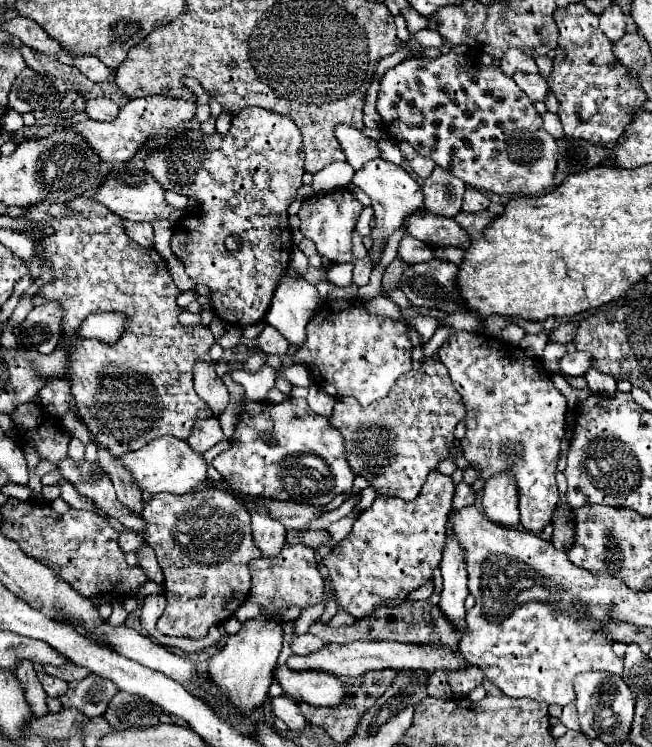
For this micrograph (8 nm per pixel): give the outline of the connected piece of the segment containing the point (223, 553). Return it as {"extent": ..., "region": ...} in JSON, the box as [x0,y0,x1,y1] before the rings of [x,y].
{"extent":[142,487,262,637],"region":[[[204,487],[202,491],[178,497],[178,505],[170,501],[148,501],[144,505],[142,517],[150,521],[150,529],[146,529],[144,539],[156,551],[156,559],[164,573],[164,593],[168,599],[168,605],[164,609],[164,615],[158,619],[156,629],[168,637],[204,637],[210,627],[222,625],[226,617],[234,615],[234,611],[246,601],[250,591],[248,563],[262,555],[252,537],[246,503],[228,489]]]}

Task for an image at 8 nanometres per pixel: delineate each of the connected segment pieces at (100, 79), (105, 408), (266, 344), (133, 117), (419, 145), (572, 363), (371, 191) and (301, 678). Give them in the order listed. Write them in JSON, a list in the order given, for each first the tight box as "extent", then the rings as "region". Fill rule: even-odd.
[{"extent":[74,55,112,83],"region":[[[78,55],[74,57],[74,65],[94,83],[104,83],[112,79],[112,69],[108,69],[98,57],[92,55]]]},{"extent":[24,197,214,457],"region":[[[78,197],[74,203],[67,204],[44,201],[32,205],[24,219],[35,225],[47,223],[54,227],[54,233],[40,239],[40,243],[44,245],[48,259],[54,263],[56,279],[36,293],[34,305],[54,299],[62,303],[64,337],[74,337],[74,329],[78,329],[80,321],[84,321],[90,313],[122,311],[130,317],[130,325],[126,325],[126,333],[122,333],[122,341],[118,341],[118,345],[102,345],[102,341],[74,341],[76,353],[72,353],[70,363],[72,395],[76,399],[78,413],[94,439],[100,445],[106,445],[116,457],[132,453],[162,435],[188,439],[194,421],[212,415],[212,409],[206,407],[206,401],[202,401],[194,391],[192,367],[198,357],[208,357],[214,337],[208,327],[184,327],[178,323],[182,307],[176,305],[176,297],[180,295],[180,289],[174,285],[166,261],[156,249],[144,249],[130,241],[124,229],[124,219],[94,199]]]},{"extent":[258,325,288,355],"region":[[[266,325],[264,331],[258,337],[258,349],[262,349],[264,353],[272,353],[272,355],[284,355],[288,351],[288,341],[282,337],[282,333],[278,333],[278,329],[274,329],[272,325]]]},{"extent":[68,97,196,165],"region":[[[142,97],[142,99],[130,99],[118,113],[118,117],[110,123],[86,119],[82,123],[72,123],[68,129],[74,129],[76,133],[82,133],[86,141],[92,145],[96,153],[100,153],[100,159],[112,165],[120,165],[130,161],[150,139],[156,137],[168,137],[178,127],[182,127],[186,121],[190,121],[196,115],[196,103],[184,101],[184,99],[170,99],[170,97]]]},{"extent":[376,53,558,197],"region":[[[446,53],[436,59],[406,57],[394,69],[384,73],[376,111],[382,117],[382,127],[388,137],[408,141],[418,153],[430,157],[436,165],[474,189],[496,195],[538,197],[554,185],[558,159],[556,139],[542,127],[542,117],[526,93],[494,65],[482,65],[456,53]]]},{"extent":[558,351,590,375],"region":[[[574,351],[574,353],[566,353],[562,359],[558,359],[560,371],[564,375],[582,375],[590,369],[590,353],[582,353],[582,351]]]},{"extent":[352,159,424,263],"region":[[[384,159],[368,161],[364,165],[364,169],[354,173],[354,181],[352,183],[356,187],[360,187],[372,199],[372,209],[374,209],[374,215],[376,215],[376,225],[372,227],[372,233],[370,233],[372,239],[374,239],[372,261],[378,263],[382,247],[384,247],[384,239],[388,239],[394,233],[394,229],[398,229],[410,215],[414,215],[416,211],[420,211],[424,207],[422,189],[402,167],[386,163]]]},{"extent":[274,665,352,707],"region":[[[276,665],[274,673],[286,695],[314,707],[338,707],[350,697],[352,691],[352,687],[344,685],[330,673],[292,671],[288,665]]]}]

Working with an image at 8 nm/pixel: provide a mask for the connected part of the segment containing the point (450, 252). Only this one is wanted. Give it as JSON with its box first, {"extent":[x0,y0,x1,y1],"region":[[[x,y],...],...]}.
{"extent":[434,247,464,265],"region":[[[448,247],[448,249],[434,249],[436,251],[436,257],[438,259],[446,259],[446,261],[452,261],[456,265],[460,265],[464,261],[464,249],[460,247]]]}

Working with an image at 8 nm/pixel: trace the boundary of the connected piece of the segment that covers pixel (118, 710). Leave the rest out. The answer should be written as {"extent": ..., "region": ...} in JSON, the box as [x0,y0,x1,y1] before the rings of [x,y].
{"extent":[104,691,160,731],"region":[[[118,691],[110,701],[104,719],[120,731],[126,729],[148,729],[160,723],[158,707],[142,697],[134,697]]]}

